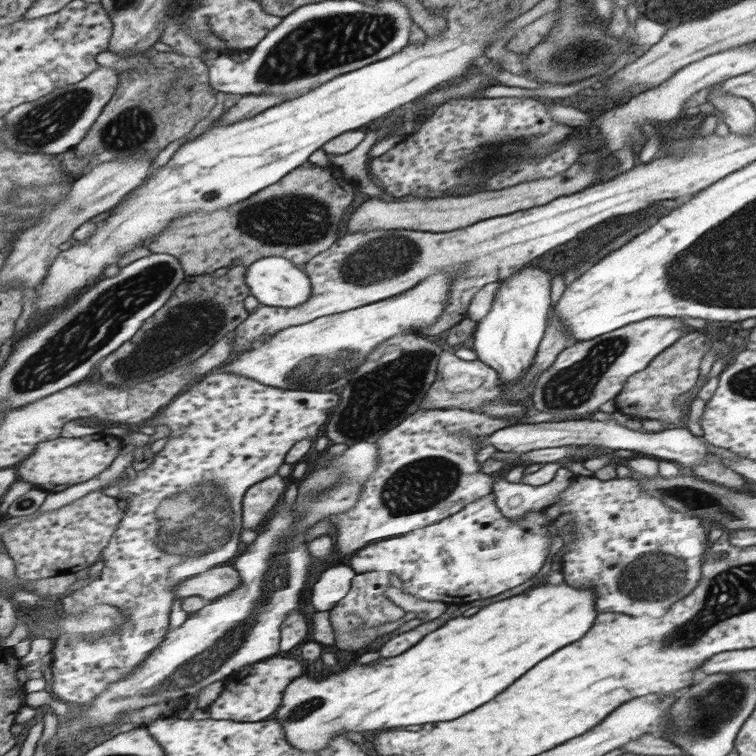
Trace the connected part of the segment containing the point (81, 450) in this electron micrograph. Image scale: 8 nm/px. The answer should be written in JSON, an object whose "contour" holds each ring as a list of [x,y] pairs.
{"contour":[[[92,434],[86,437],[65,437],[36,444],[35,452],[19,464],[19,478],[33,484],[55,484],[55,486],[73,486],[101,475],[119,456],[123,447],[122,439],[105,434]]]}

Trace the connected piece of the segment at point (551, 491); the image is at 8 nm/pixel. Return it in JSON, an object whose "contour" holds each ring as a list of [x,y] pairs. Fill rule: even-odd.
{"contour":[[[565,468],[556,470],[556,476],[548,483],[531,486],[523,483],[511,483],[505,479],[493,482],[493,498],[501,514],[515,522],[531,511],[545,509],[555,501],[555,495],[565,490],[574,475]]]}

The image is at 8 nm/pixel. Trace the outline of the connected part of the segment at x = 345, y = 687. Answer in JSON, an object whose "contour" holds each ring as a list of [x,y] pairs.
{"contour":[[[561,582],[557,586],[543,584],[517,596],[493,602],[469,618],[453,618],[441,624],[439,628],[423,635],[419,642],[401,656],[389,660],[383,658],[375,666],[355,664],[323,680],[313,680],[309,676],[296,678],[285,691],[275,718],[283,723],[287,740],[293,740],[293,744],[297,744],[295,747],[305,750],[325,748],[327,740],[333,734],[341,734],[343,730],[363,730],[373,734],[379,730],[389,730],[387,726],[442,723],[460,718],[505,691],[509,684],[535,667],[540,660],[547,659],[555,650],[579,640],[591,628],[597,615],[593,606],[595,596],[589,587],[567,586]]]}

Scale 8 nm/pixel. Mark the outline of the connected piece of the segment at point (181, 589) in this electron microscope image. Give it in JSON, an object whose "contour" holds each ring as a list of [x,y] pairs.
{"contour":[[[221,565],[221,568],[211,568],[205,574],[197,574],[177,584],[176,596],[178,598],[197,596],[206,603],[212,603],[217,598],[227,597],[230,593],[237,591],[241,582],[243,579],[234,566]]]}

